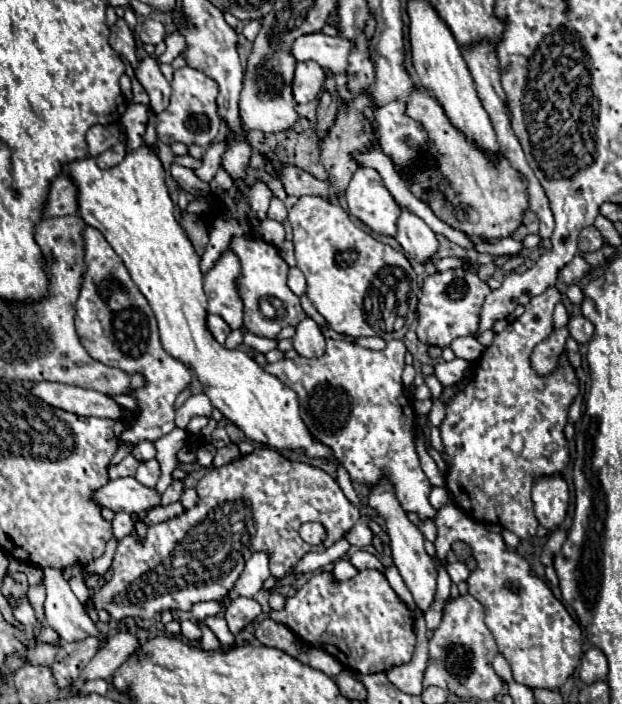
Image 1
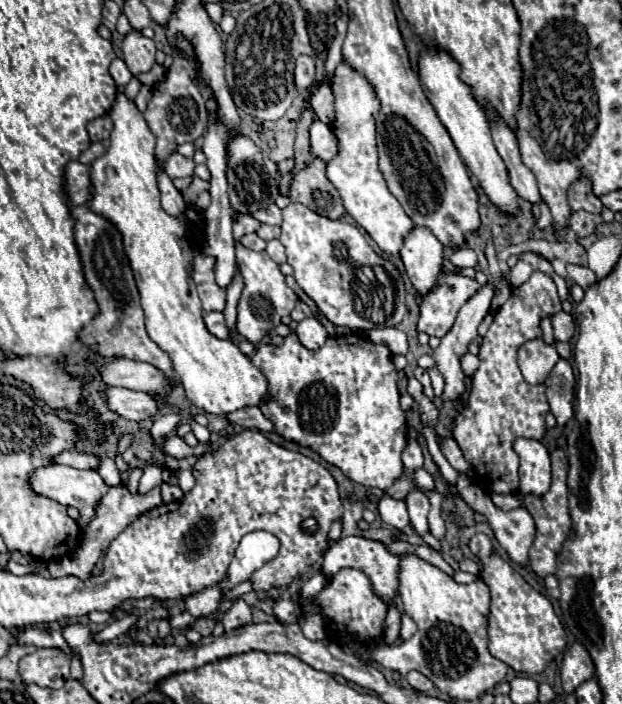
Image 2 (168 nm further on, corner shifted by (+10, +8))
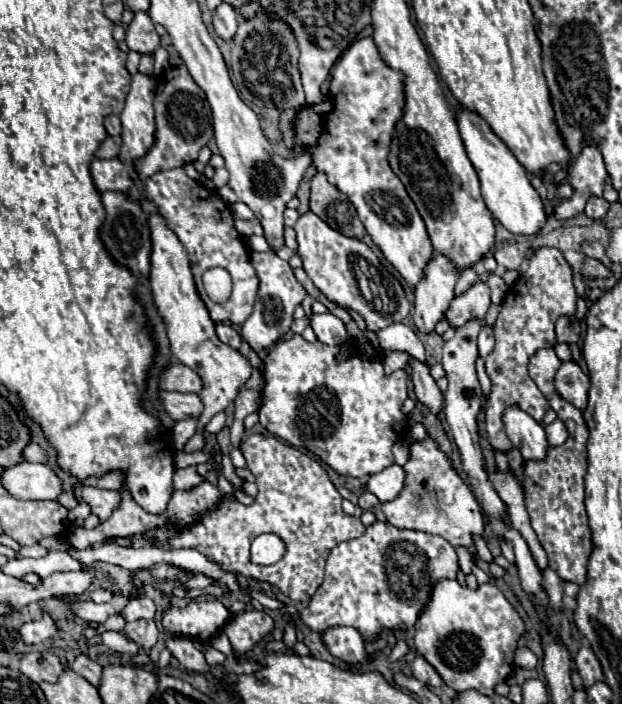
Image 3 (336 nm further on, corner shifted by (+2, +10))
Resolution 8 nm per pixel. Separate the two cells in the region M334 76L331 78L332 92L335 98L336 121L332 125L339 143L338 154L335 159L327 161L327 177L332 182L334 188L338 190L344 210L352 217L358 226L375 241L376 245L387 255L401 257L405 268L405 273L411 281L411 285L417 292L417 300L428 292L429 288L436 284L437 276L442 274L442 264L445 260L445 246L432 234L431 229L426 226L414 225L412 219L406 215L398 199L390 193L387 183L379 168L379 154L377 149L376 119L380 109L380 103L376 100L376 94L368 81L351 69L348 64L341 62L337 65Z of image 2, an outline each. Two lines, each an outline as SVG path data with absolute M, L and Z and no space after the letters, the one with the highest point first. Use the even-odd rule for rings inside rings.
M341 62L331 78L336 121L332 125L339 143L335 159L327 161L327 177L338 190L344 210L387 255L398 258L404 237L415 226L398 199L390 193L379 168L376 119L380 103L368 81Z
M416 225L404 237L399 257L402 258L405 273L417 292L416 298L418 301L421 300L421 296L425 295L425 292L428 292L433 284L436 284L437 276L442 274L445 249L445 246L432 234L431 229L428 229L426 226Z

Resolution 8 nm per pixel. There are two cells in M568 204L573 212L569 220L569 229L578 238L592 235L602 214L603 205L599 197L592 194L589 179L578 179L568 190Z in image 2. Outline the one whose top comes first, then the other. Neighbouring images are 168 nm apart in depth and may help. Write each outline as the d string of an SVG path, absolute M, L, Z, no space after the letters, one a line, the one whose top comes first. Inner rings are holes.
M582 178L575 181L568 190L567 199L572 212L583 210L600 218L603 205L599 197L592 194L589 179Z
M580 210L573 212L569 220L569 229L574 231L578 238L586 238L592 235L597 227L599 218Z

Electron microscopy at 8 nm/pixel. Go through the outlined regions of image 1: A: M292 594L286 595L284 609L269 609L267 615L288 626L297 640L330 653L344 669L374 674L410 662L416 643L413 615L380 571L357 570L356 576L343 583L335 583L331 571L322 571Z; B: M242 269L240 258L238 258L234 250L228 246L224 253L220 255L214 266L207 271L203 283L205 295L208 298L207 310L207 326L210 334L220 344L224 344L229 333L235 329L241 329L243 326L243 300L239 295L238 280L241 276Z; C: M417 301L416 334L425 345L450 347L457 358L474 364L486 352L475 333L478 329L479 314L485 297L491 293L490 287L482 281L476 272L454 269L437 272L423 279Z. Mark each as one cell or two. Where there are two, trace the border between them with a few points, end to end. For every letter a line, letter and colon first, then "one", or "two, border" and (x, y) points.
A: one
B: two, border (209, 314), (217, 314), (232, 330)
C: two, border (474, 336), (471, 334), (458, 336), (450, 346)

